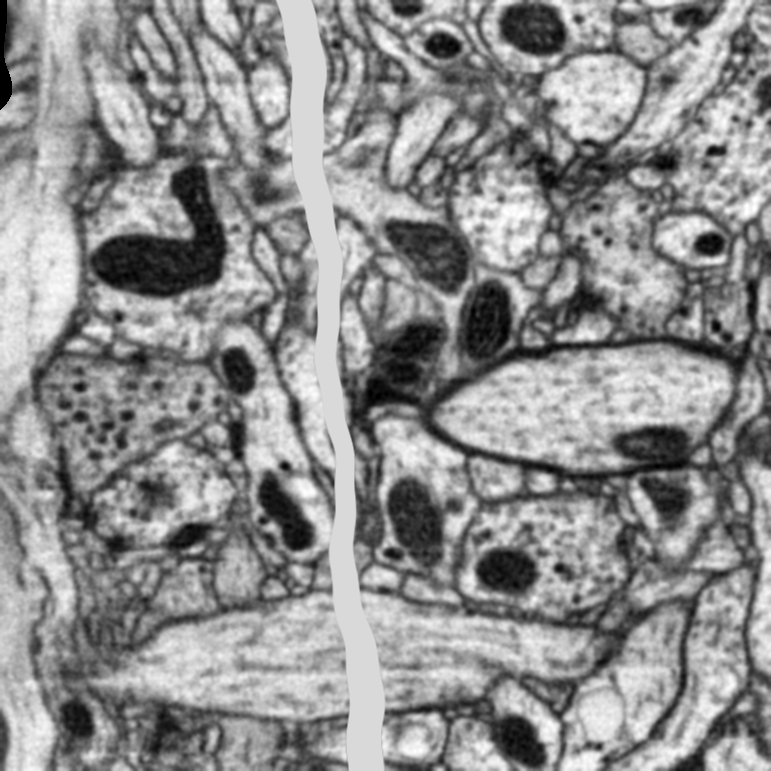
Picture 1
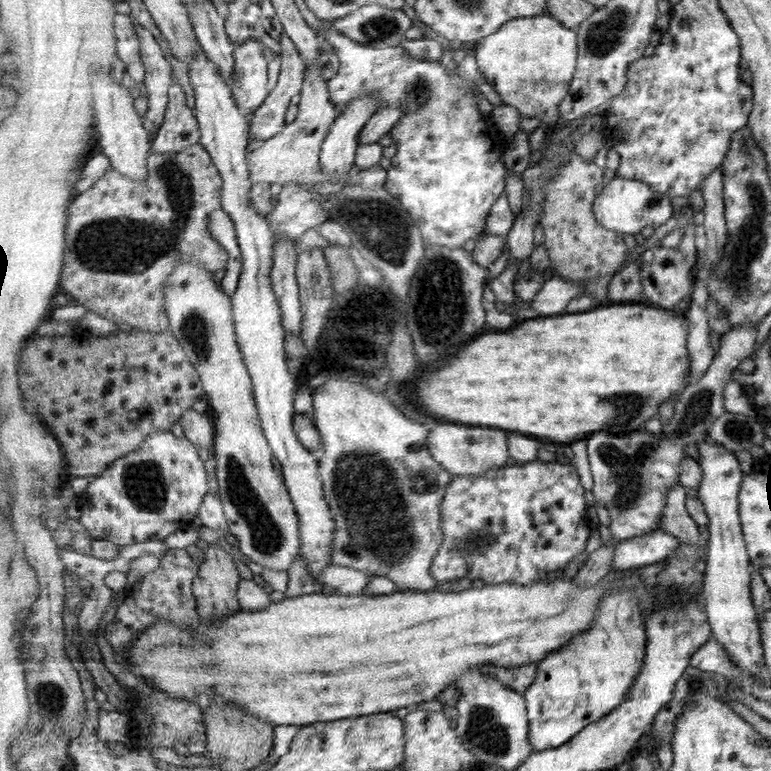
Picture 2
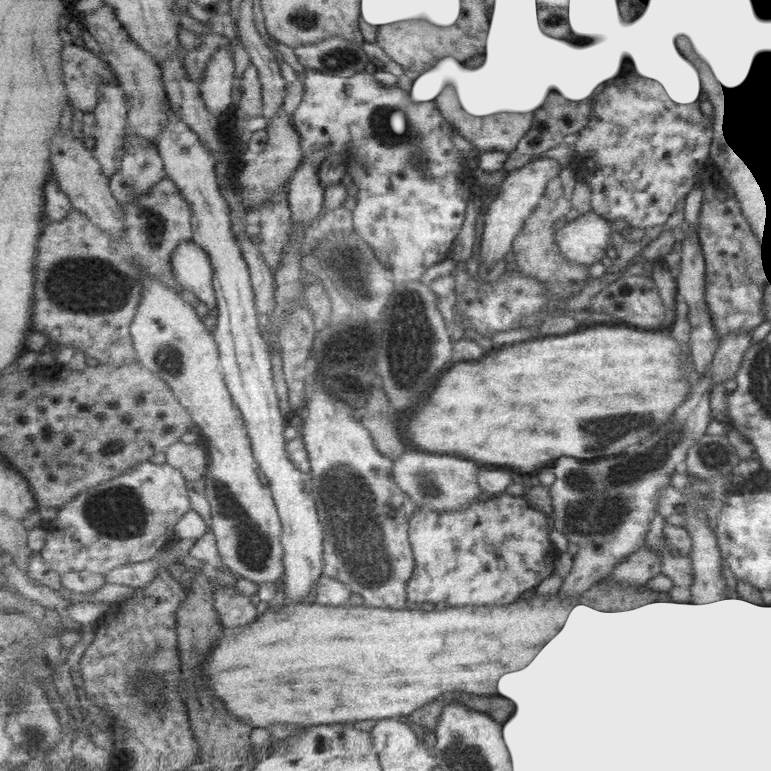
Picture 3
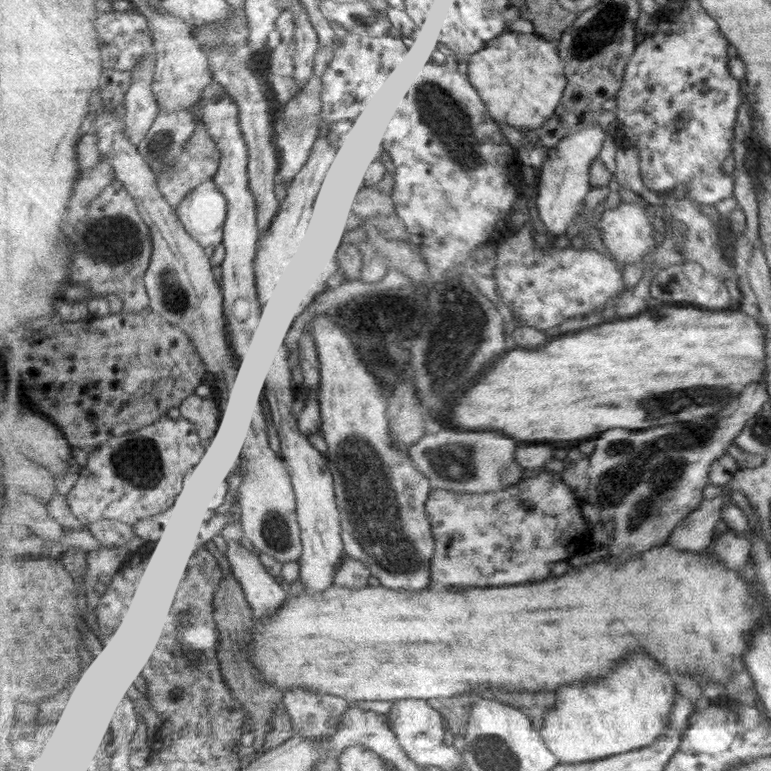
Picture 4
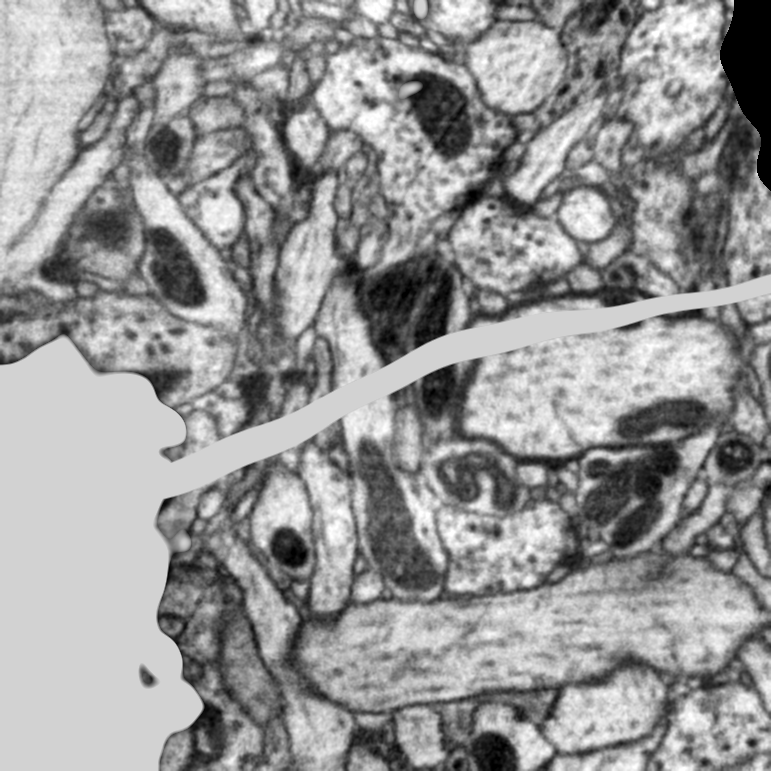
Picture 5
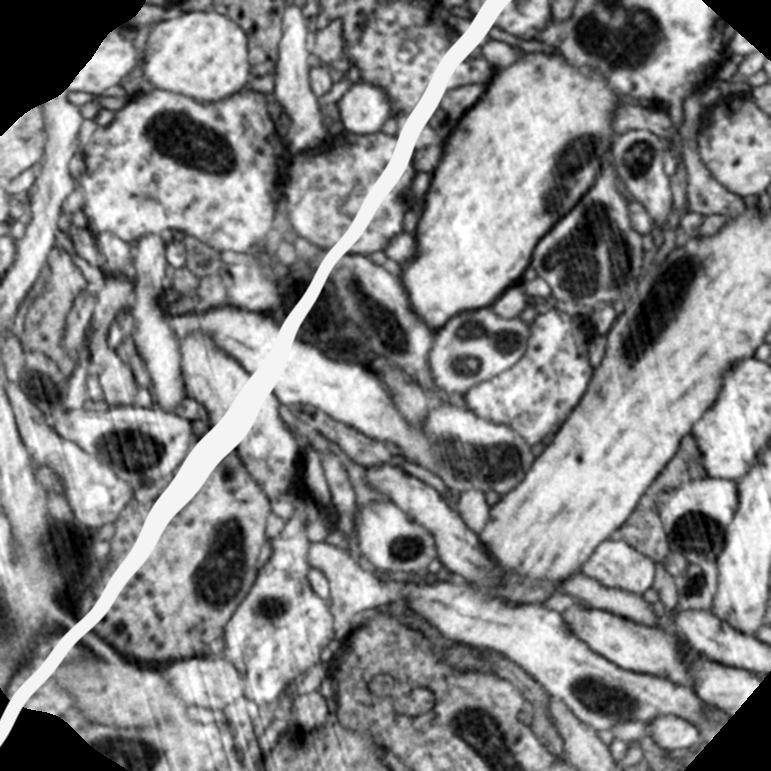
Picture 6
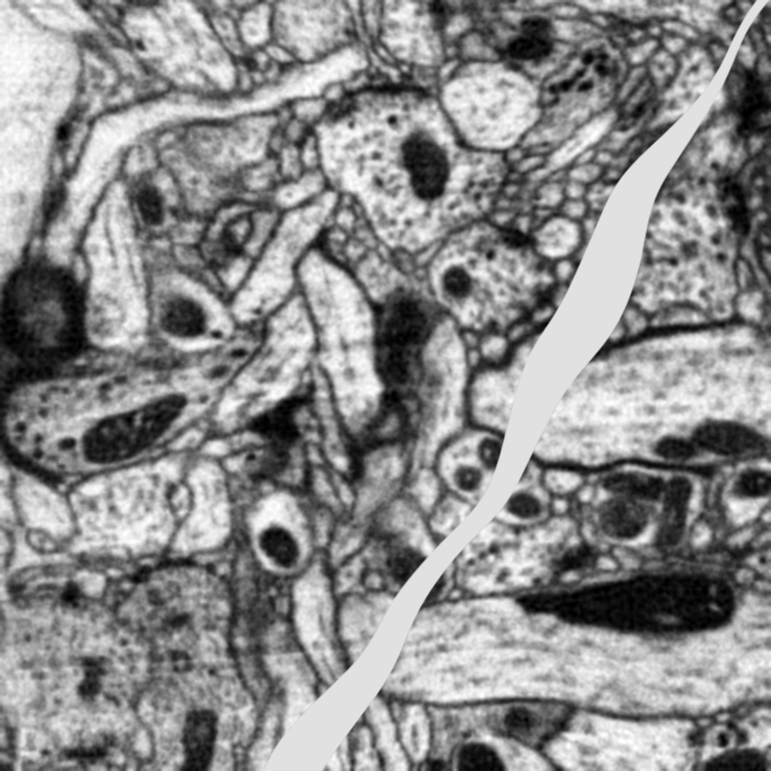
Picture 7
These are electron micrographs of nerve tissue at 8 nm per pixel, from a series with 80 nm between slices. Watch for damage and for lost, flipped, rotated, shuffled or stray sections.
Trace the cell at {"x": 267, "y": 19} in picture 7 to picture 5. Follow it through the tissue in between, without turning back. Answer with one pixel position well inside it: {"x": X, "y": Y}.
{"x": 264, "y": 0}

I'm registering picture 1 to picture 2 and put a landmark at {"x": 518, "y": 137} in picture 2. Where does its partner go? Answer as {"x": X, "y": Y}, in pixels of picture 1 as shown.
{"x": 575, "y": 171}

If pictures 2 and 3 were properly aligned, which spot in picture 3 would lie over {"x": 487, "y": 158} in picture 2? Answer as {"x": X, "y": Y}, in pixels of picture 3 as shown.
{"x": 450, "y": 192}

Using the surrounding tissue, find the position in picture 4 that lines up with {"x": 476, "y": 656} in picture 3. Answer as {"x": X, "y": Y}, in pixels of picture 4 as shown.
{"x": 504, "y": 643}

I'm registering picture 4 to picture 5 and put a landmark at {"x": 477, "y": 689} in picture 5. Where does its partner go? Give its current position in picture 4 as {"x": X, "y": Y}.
{"x": 477, "y": 691}

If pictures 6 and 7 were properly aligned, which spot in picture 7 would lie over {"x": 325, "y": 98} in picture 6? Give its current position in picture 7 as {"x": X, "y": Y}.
{"x": 547, "y": 206}

